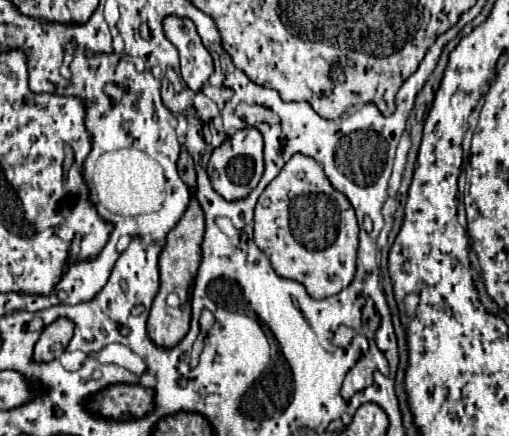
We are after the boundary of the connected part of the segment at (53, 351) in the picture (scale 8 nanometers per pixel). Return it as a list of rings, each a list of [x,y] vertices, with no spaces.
[[[57,319],[55,323],[43,329],[39,341],[35,343],[33,359],[37,363],[43,363],[43,361],[47,363],[57,359],[65,351],[71,337],[73,337],[73,323],[69,319]]]

